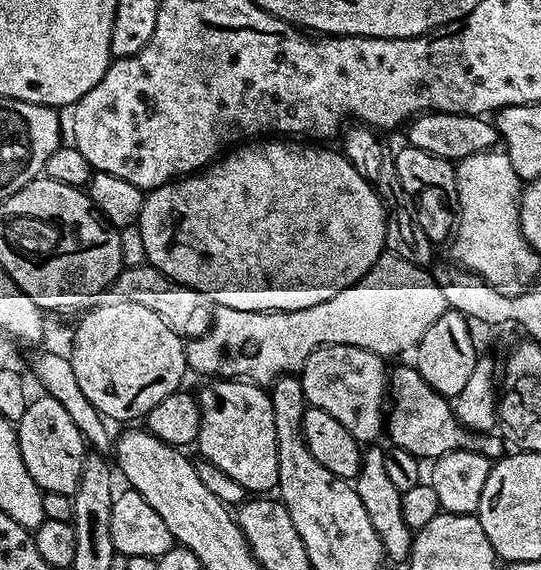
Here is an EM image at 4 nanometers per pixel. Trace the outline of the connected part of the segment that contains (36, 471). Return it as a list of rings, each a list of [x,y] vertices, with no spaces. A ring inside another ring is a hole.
[[[49,395],[41,396],[27,404],[24,415],[16,422],[20,455],[24,459],[24,467],[28,467],[28,475],[32,475],[42,490],[72,495],[80,483],[88,444],[64,407]]]

